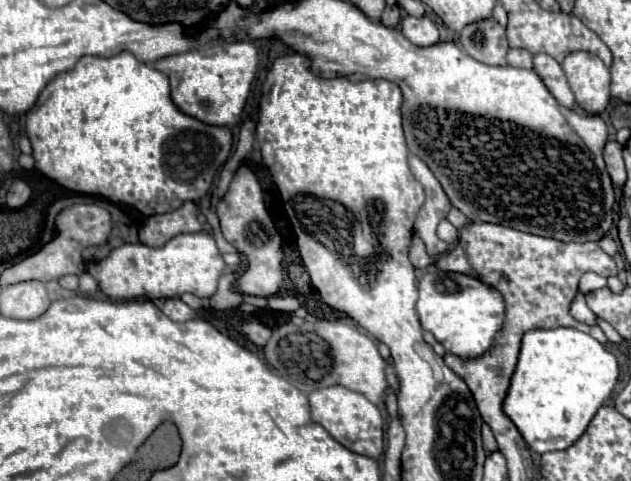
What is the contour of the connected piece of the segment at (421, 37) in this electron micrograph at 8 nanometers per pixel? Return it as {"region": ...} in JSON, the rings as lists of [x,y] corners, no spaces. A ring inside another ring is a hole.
{"region":[[[405,16],[401,22],[401,32],[411,44],[421,46],[421,48],[427,48],[439,42],[439,30],[433,24],[433,20],[429,20],[427,16],[425,18]]]}

